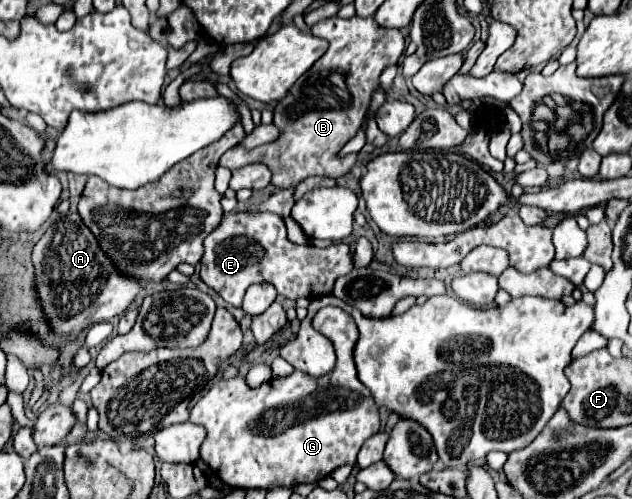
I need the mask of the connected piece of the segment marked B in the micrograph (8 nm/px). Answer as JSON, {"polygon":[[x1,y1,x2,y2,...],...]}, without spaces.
{"polygon":[[330,17,318,21,312,27,312,35,318,35,330,43,328,51,292,85,284,99,274,107,274,125,280,129,280,137,272,143,247,150,233,147,222,155,220,165,228,169,240,169,250,163,264,163,272,171,272,185,276,189,296,187,310,175,342,177,354,163,356,155,348,153,340,157,344,143,358,131,372,93,378,89,378,77,388,65,396,65,404,51,404,37,398,29,380,29,374,17]]}

